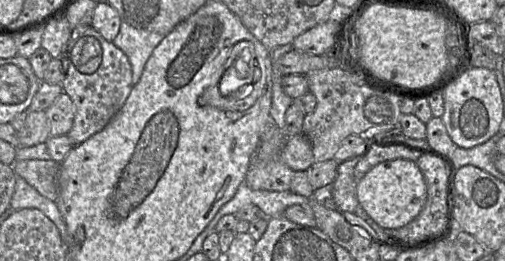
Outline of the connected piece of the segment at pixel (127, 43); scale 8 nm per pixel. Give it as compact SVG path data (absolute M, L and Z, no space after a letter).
M122 22L119 33L112 42L130 61L133 85L140 80L146 62L164 38L165 35L161 33L137 29Z

